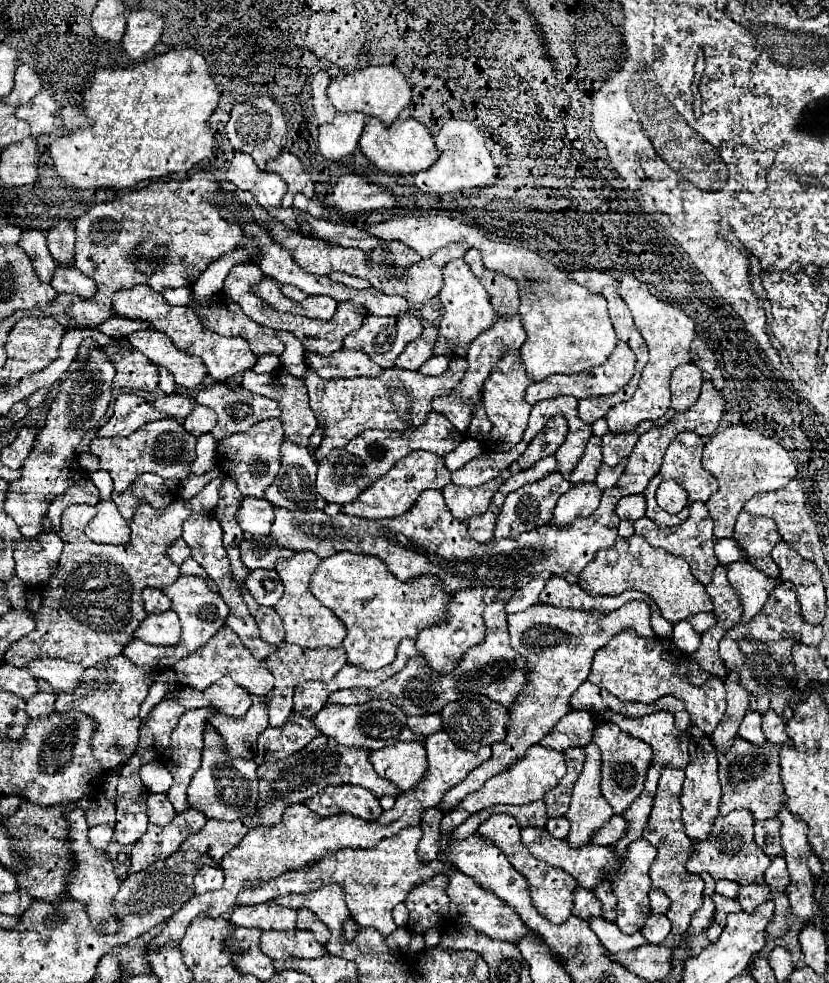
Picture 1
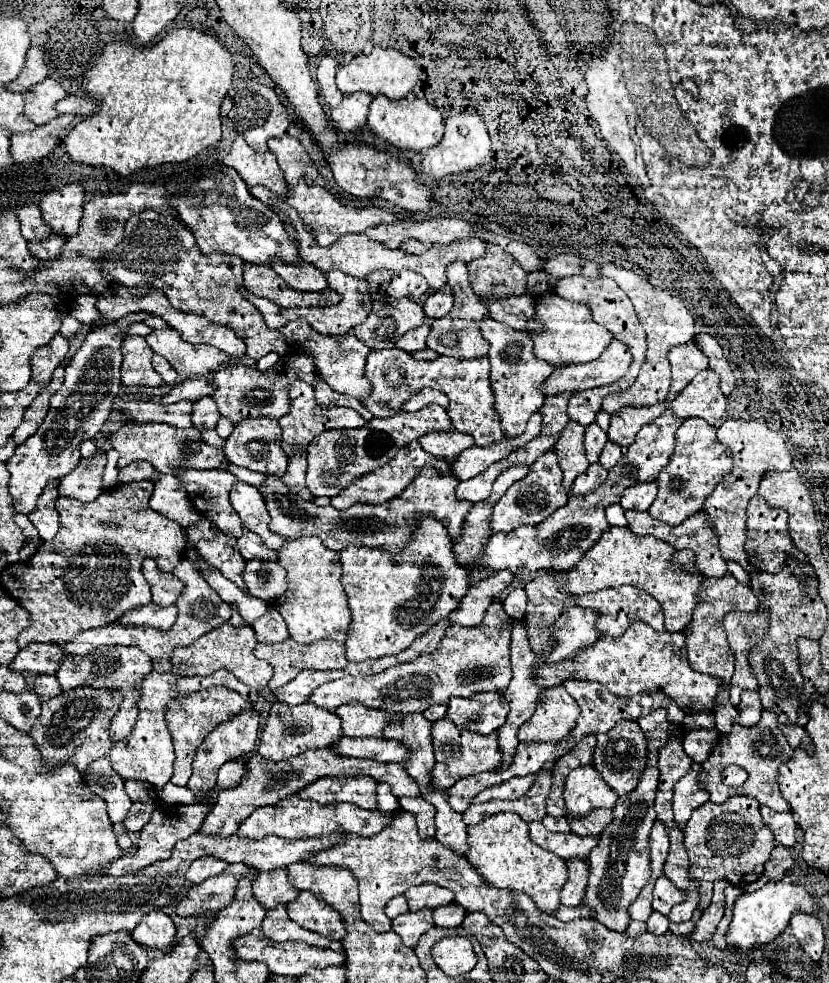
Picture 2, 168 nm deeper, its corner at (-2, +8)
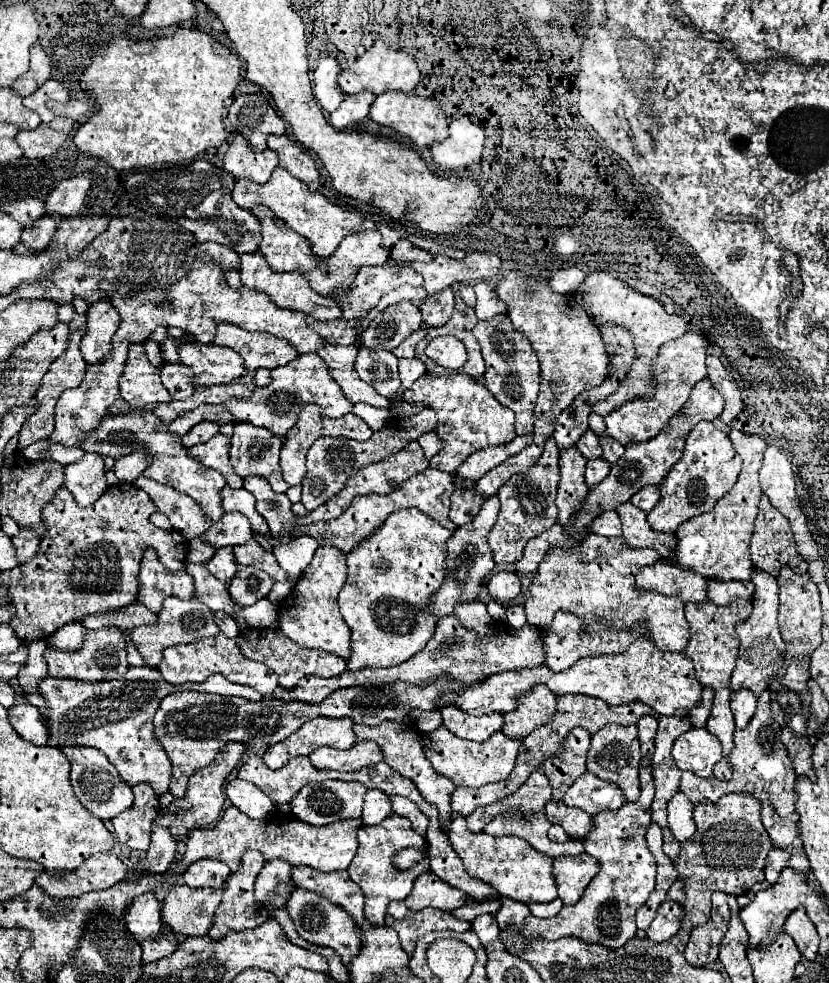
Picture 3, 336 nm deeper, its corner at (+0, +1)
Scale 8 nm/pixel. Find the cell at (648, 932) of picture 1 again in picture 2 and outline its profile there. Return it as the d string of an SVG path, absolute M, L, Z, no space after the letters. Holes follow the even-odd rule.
M653 911L651 917L647 919L647 931L655 933L655 935L663 935L667 929L669 929L669 917Z

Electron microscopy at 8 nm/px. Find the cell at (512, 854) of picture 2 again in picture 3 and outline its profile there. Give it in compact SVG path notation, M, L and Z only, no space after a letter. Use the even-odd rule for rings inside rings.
M453 814L449 826L445 828L447 836L451 840L451 846L463 860L465 870L491 886L497 888L501 896L507 896L511 900L519 900L525 904L531 902L551 902L557 898L555 880L553 880L553 860L547 854L537 852L529 842L521 838L493 838L485 832L473 834L467 830L465 818L461 814Z

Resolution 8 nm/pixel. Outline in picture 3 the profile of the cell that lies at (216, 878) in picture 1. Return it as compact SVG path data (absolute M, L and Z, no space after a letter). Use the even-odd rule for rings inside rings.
M203 858L193 862L185 874L183 880L187 886L197 888L197 886L207 886L207 888L221 888L223 882L227 880L231 868L219 860L213 858Z

